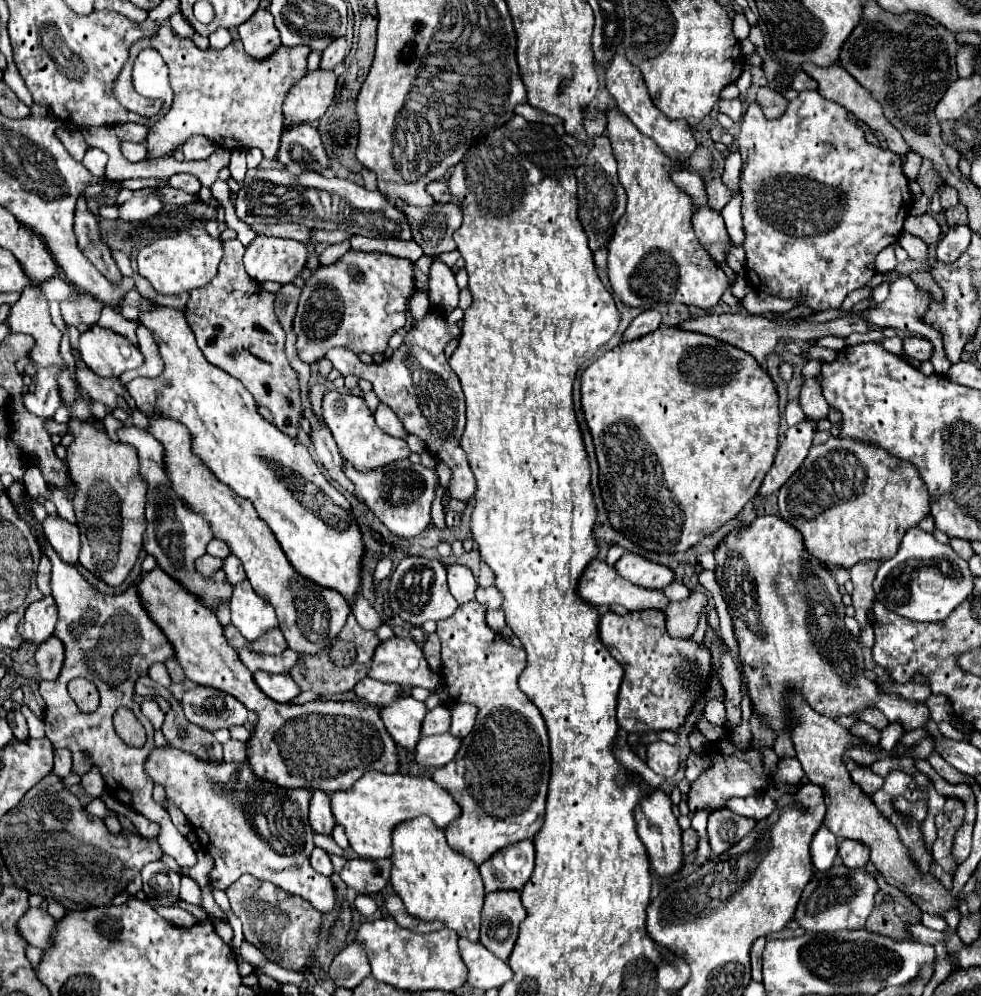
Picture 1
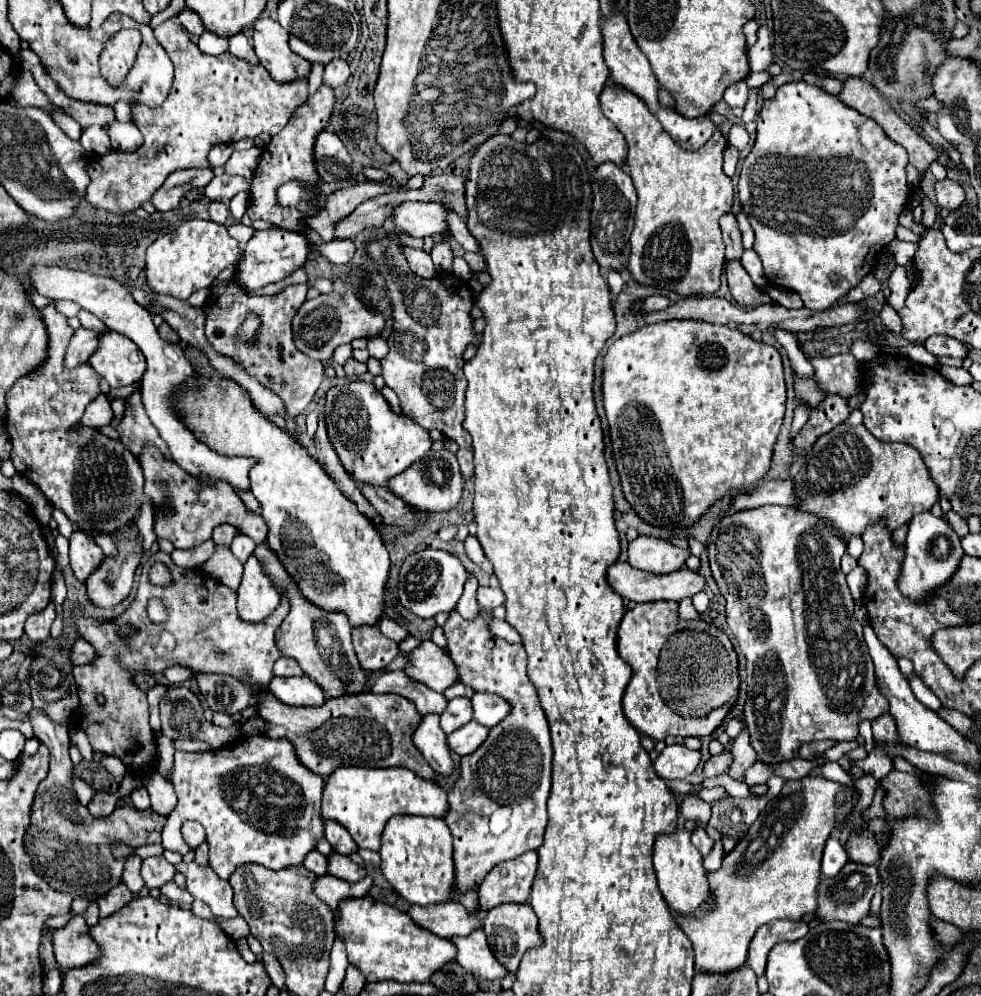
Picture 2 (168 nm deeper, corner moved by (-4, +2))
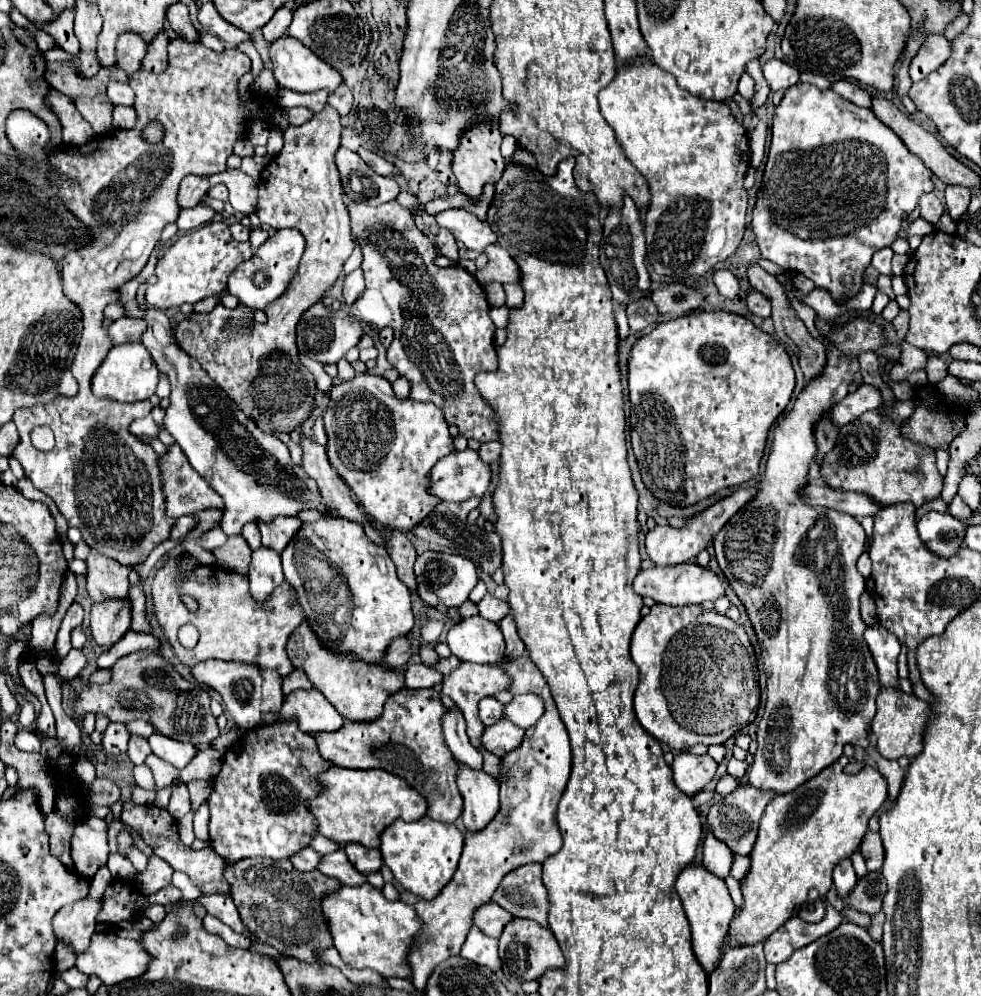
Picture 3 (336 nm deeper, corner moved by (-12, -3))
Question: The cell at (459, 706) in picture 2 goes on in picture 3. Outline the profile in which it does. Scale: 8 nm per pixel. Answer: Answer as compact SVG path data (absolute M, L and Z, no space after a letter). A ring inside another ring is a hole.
M482 698L482 702L478 704L478 714L484 726L490 726L494 722L498 722L502 718L502 704L494 698Z

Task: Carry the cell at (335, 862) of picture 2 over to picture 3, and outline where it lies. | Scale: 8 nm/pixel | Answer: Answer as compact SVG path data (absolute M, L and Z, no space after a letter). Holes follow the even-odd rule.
M342 848L328 856L322 856L318 870L346 884L336 894L322 900L322 910L328 918L330 934L334 938L336 950L342 954L342 960L352 968L376 970L384 978L410 980L412 968L408 964L408 954L414 948L416 934L422 930L422 920L418 918L416 910L400 900L386 900L378 888L366 882L364 874L358 874L358 870L350 866L350 860Z

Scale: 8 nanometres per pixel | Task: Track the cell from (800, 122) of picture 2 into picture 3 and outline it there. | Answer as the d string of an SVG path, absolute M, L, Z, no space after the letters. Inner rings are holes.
M796 84L786 90L782 102L774 110L772 142L770 142L770 152L768 152L764 176L762 176L762 186L756 194L756 204L752 210L752 230L756 234L756 242L760 246L762 258L768 258L770 262L774 262L776 266L780 266L786 272L804 274L806 278L810 278L816 284L816 288L830 292L830 296L834 298L836 304L842 304L844 300L850 300L852 296L856 296L860 292L864 270L870 266L870 258L874 256L874 252L890 246L898 238L898 230L902 228L902 218L906 214L910 214L918 206L918 198L926 192L932 192L932 188L934 188L934 184L930 180L930 170L922 164L920 158L916 158L912 152L908 152L904 142L888 126L884 126L872 114L870 108L860 108L860 106L844 100L842 96L838 96L834 90L818 90L812 84ZM842 274L850 274L854 278L852 288L844 288L840 284Z

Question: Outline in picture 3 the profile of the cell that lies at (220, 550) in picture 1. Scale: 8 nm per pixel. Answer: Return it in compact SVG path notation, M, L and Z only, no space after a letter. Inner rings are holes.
M136 280L126 282L126 286L118 288L118 302L124 306L128 318L142 318L148 324L148 330L142 334L142 346L152 354L160 374L168 378L172 388L164 428L174 436L190 466L222 496L224 514L220 528L224 534L236 536L246 522L256 518L270 522L276 516L296 516L300 510L322 508L322 496L316 482L302 470L302 466L292 464L286 444L272 434L260 432L258 426L246 418L238 404L176 344L166 314L152 306L140 308L136 290Z

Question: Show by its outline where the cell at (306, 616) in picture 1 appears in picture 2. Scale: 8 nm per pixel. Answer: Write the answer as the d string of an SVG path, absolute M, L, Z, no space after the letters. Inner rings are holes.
M258 545L254 553L264 563L264 569L274 581L274 585L280 587L280 591L286 589L286 595L290 597L290 615L282 621L282 625L276 631L276 645L280 653L298 661L304 675L316 681L328 697L362 693L370 679L370 673L358 665L358 657L352 647L352 629L346 617L342 617L342 613L322 613L322 609L314 609L310 601L302 601L302 593L294 589L294 581L286 577L286 569L282 569L282 563L278 561L276 553L268 549L268 545Z

